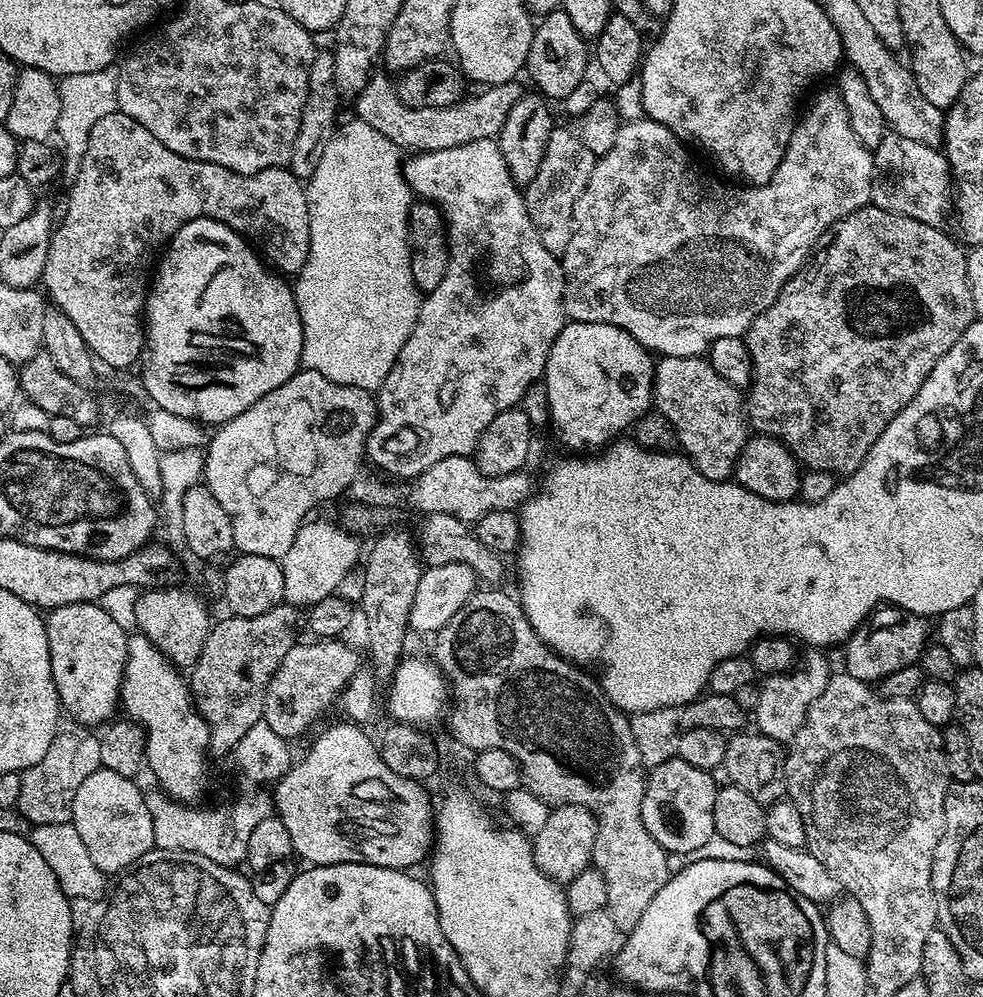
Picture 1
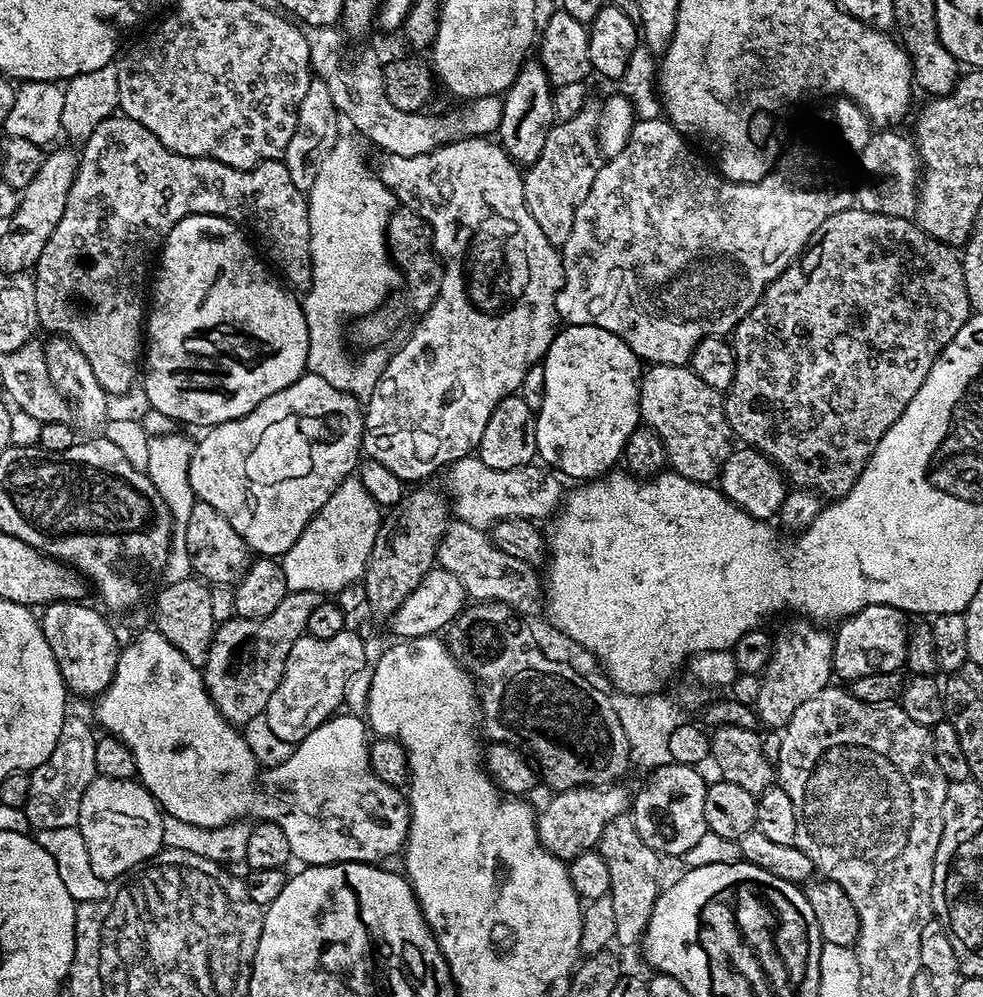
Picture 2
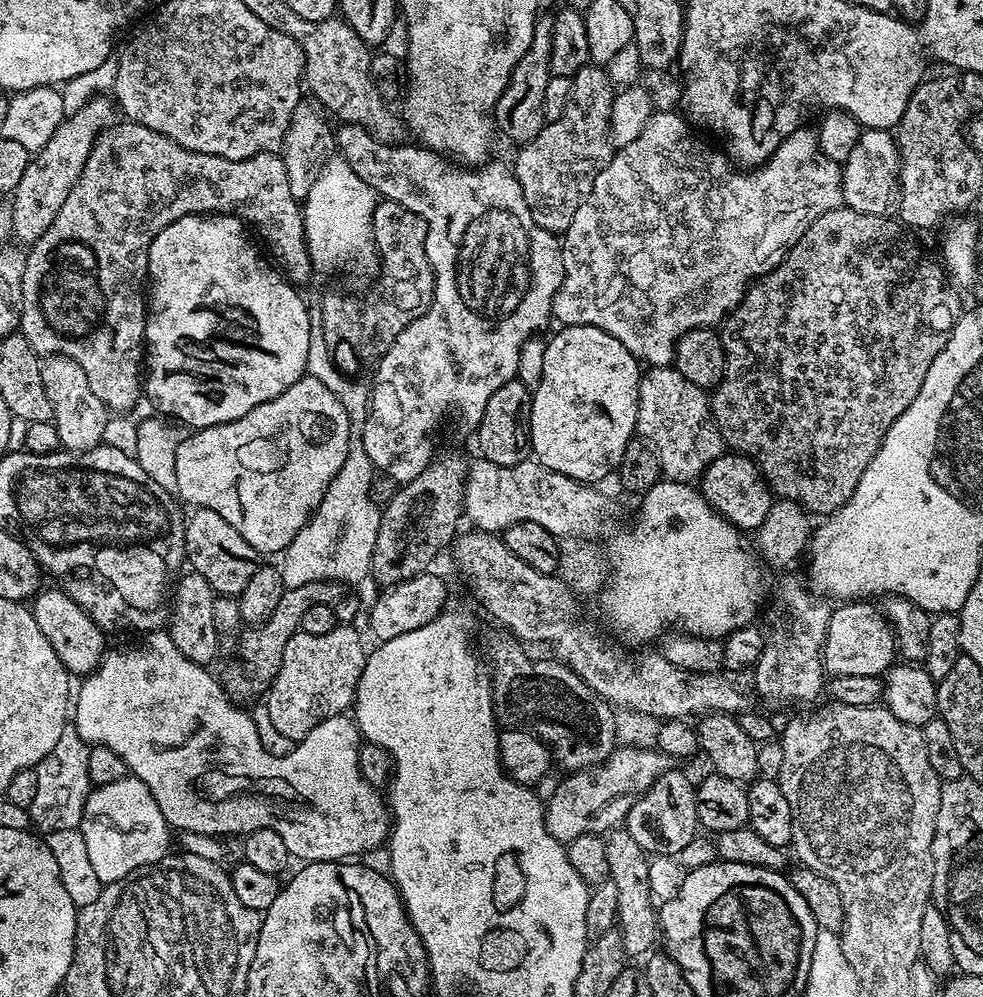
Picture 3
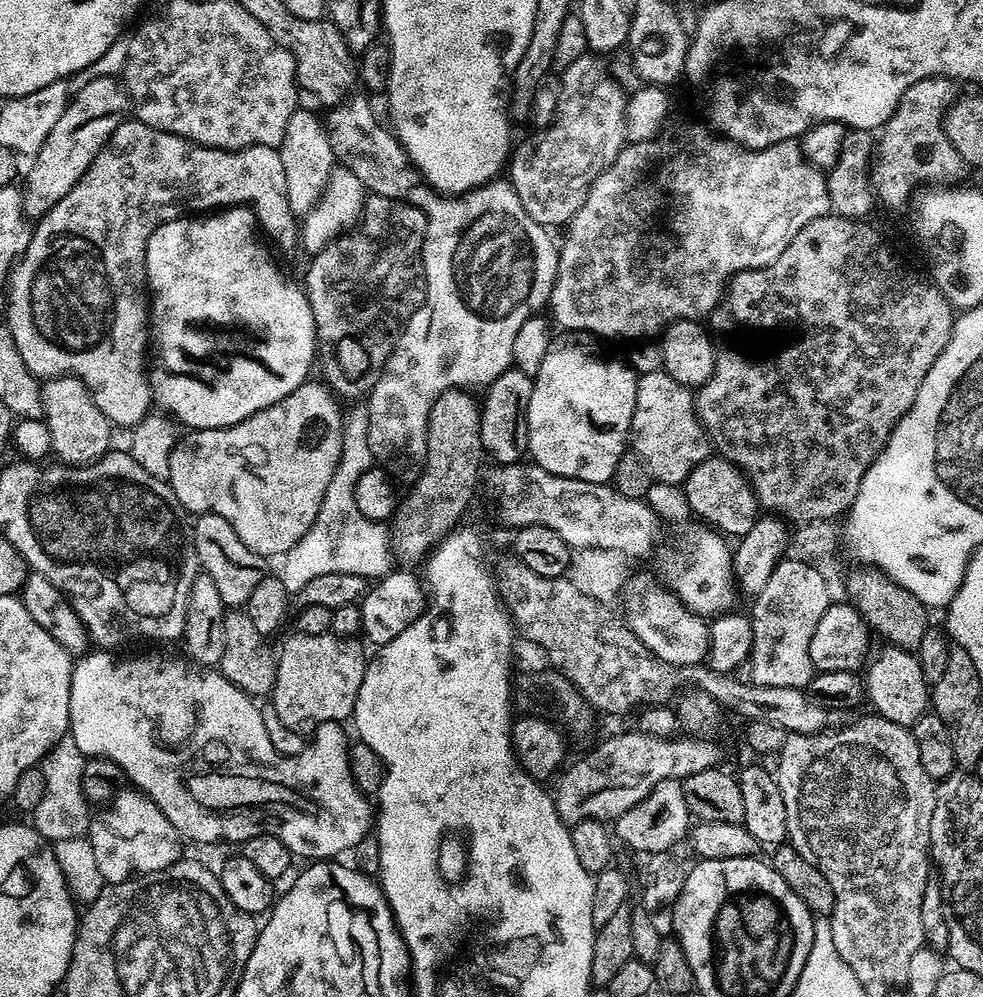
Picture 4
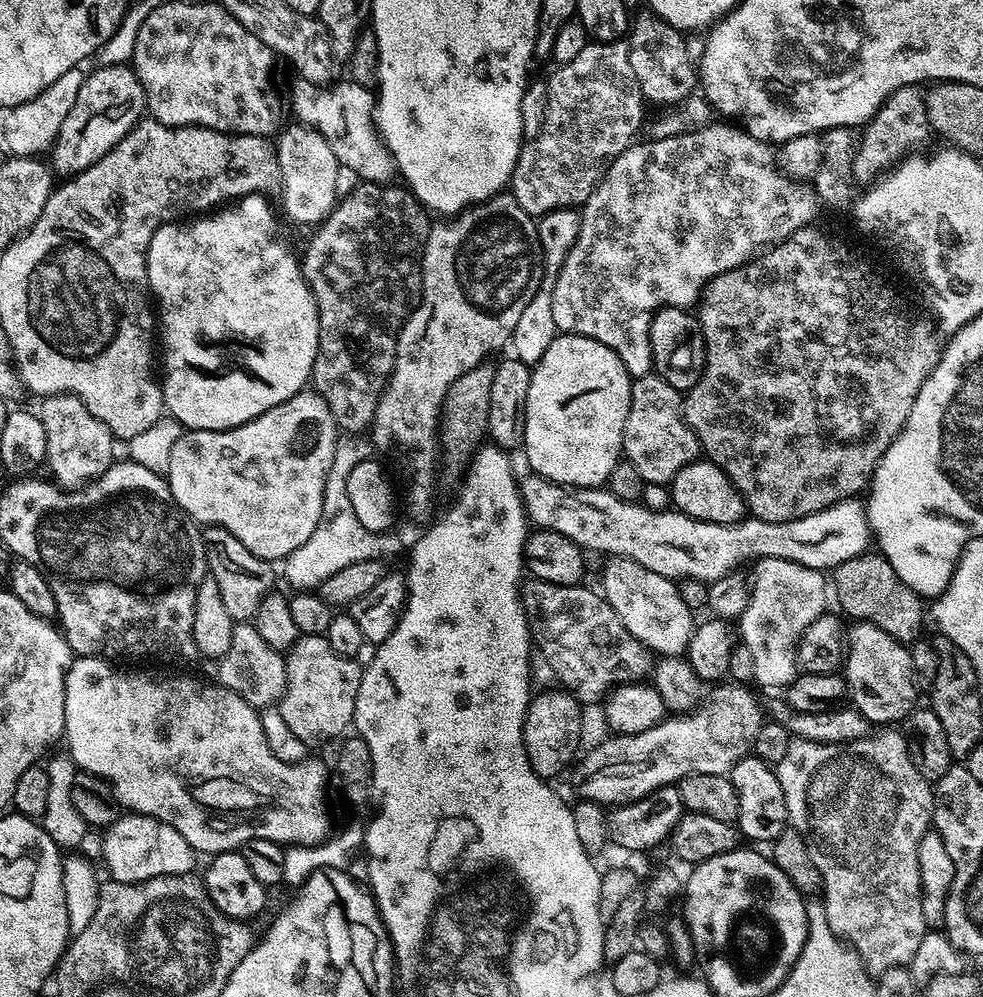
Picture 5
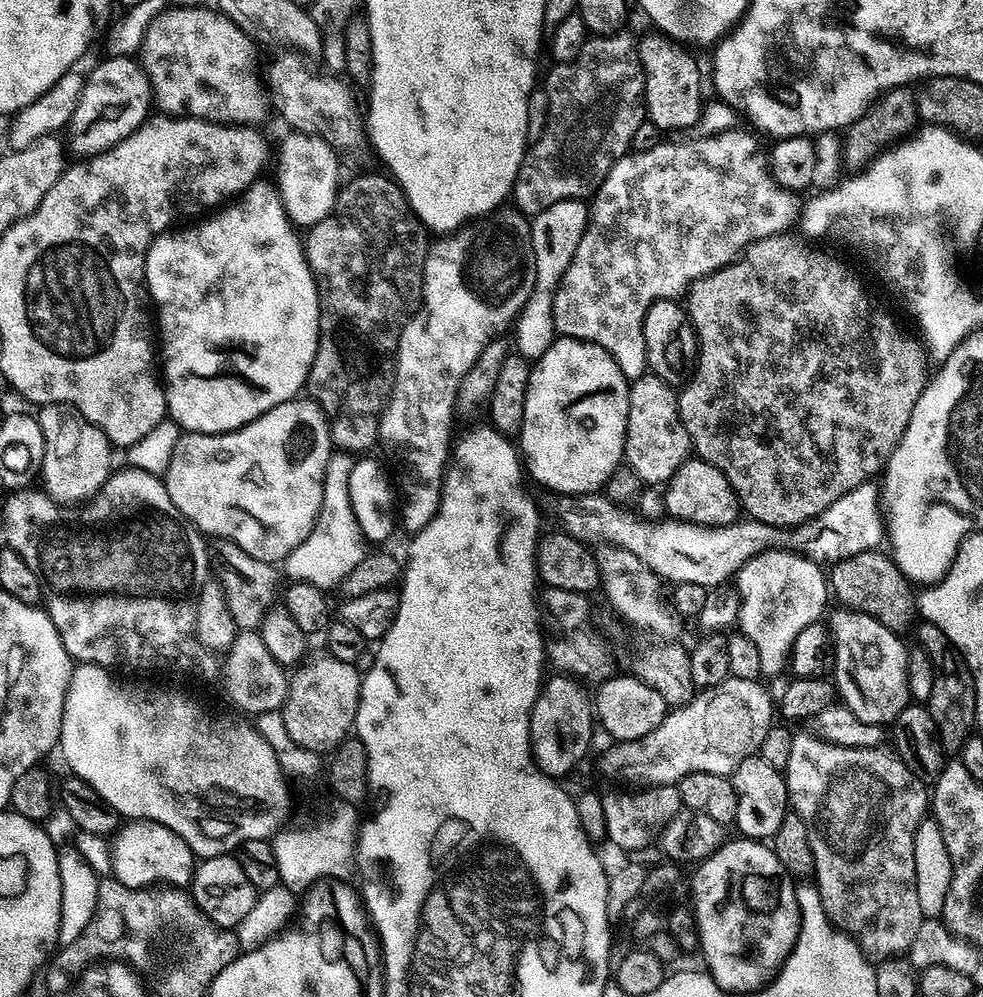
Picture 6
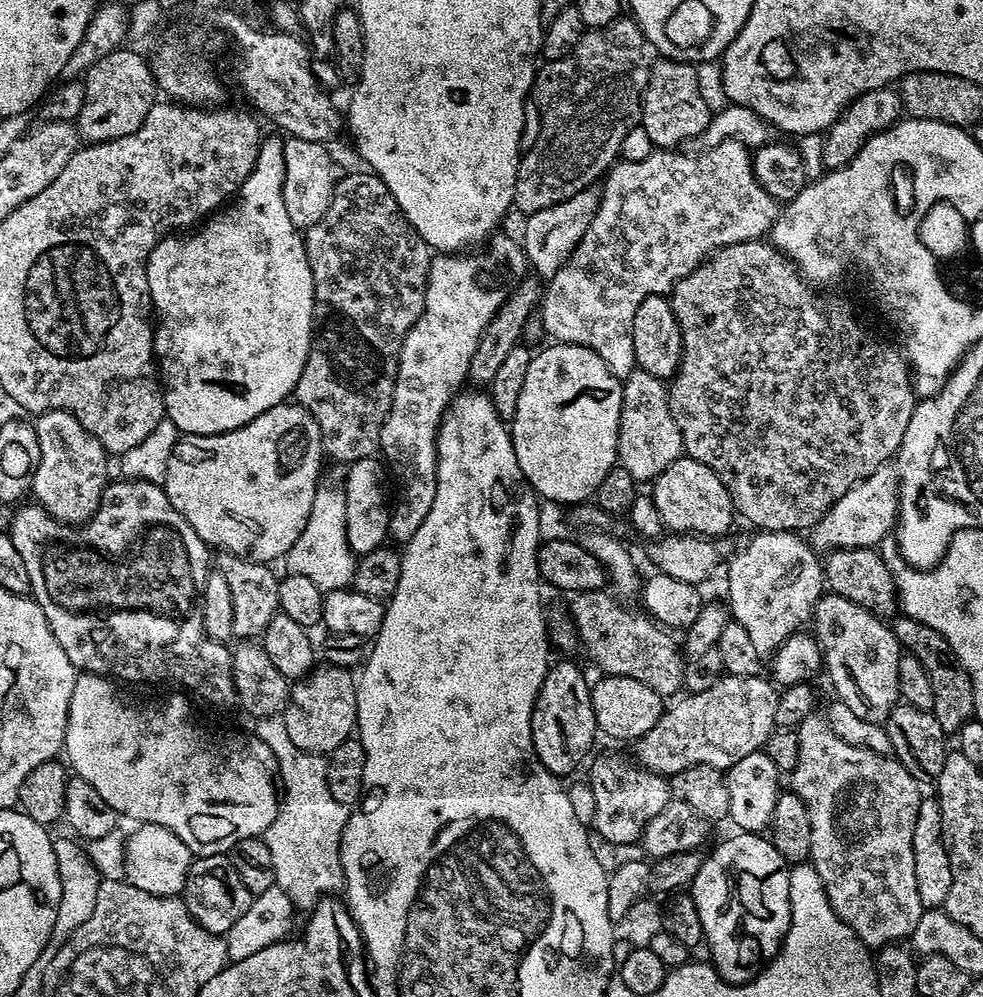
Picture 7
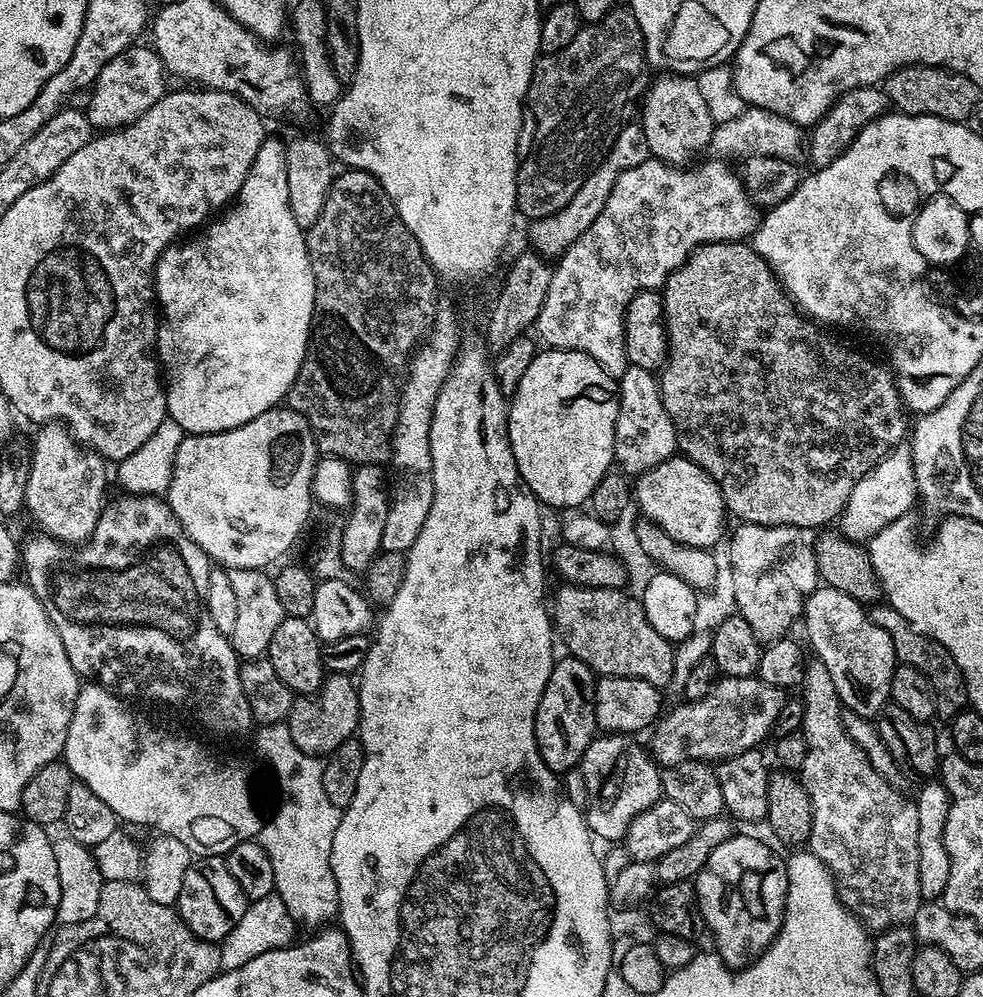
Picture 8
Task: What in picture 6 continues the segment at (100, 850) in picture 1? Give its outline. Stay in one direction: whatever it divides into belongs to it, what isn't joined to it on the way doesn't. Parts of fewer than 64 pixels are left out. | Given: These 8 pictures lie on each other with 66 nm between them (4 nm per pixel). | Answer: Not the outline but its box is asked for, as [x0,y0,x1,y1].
[111,820,196,888]

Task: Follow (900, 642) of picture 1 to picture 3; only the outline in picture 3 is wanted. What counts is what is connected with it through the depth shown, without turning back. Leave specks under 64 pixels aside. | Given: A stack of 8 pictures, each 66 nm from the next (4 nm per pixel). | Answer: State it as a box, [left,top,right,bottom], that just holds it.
[824,600,897,677]

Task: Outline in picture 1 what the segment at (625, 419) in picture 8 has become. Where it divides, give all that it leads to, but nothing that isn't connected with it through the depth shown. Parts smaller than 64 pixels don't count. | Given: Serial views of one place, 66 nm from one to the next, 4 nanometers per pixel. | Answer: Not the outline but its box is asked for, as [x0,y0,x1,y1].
[652,356,750,480]

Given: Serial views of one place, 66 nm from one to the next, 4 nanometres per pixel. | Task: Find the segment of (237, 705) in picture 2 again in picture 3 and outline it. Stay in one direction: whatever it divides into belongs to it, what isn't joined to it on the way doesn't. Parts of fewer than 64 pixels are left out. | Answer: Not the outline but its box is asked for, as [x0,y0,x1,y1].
[226,580,345,701]

